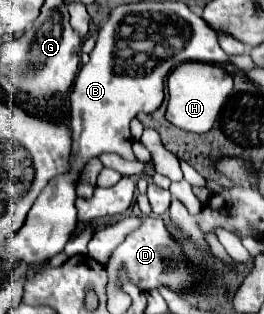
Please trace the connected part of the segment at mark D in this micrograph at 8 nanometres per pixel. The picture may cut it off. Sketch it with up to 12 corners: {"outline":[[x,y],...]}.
{"outline":[[159,216],[143,218],[105,266],[117,282],[121,266],[145,292],[193,288]]}

